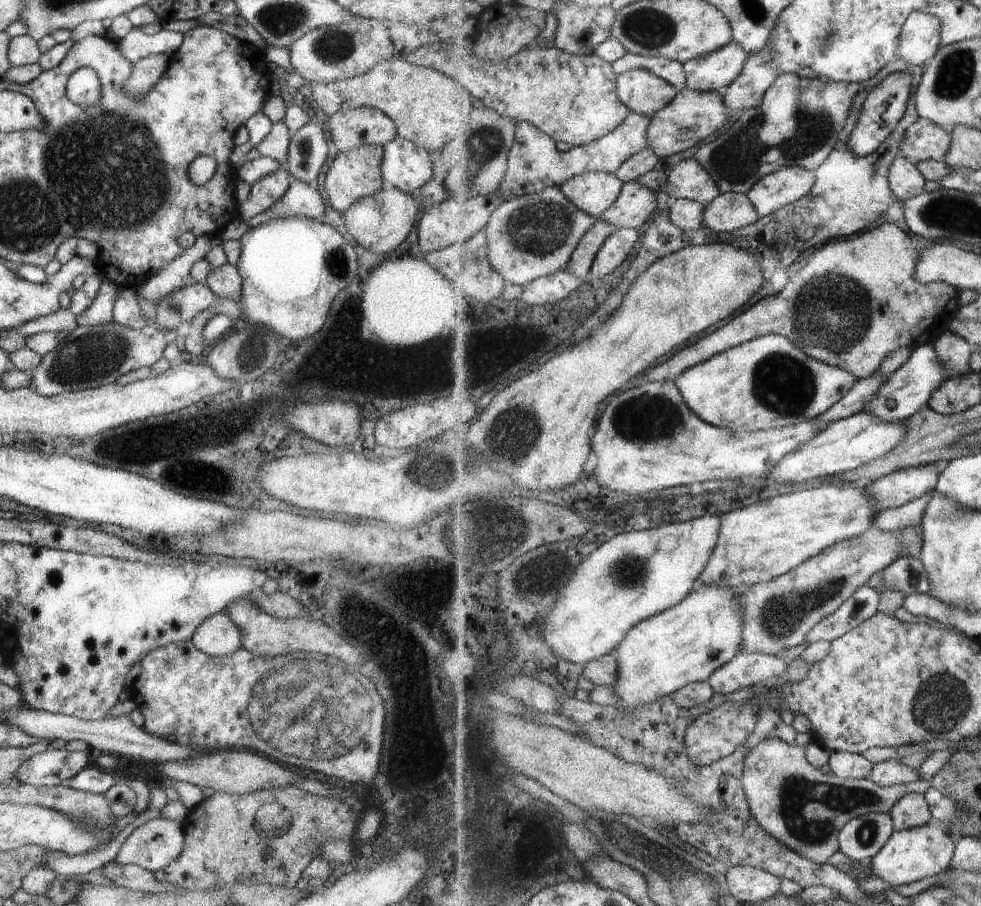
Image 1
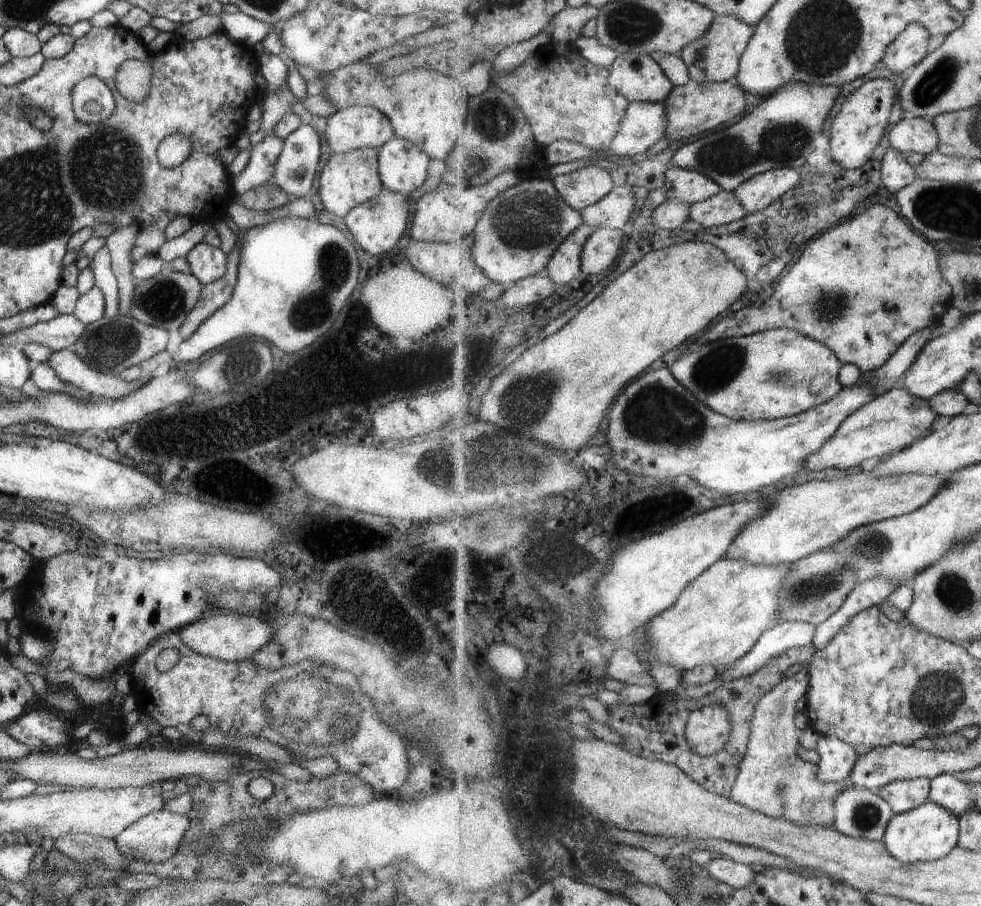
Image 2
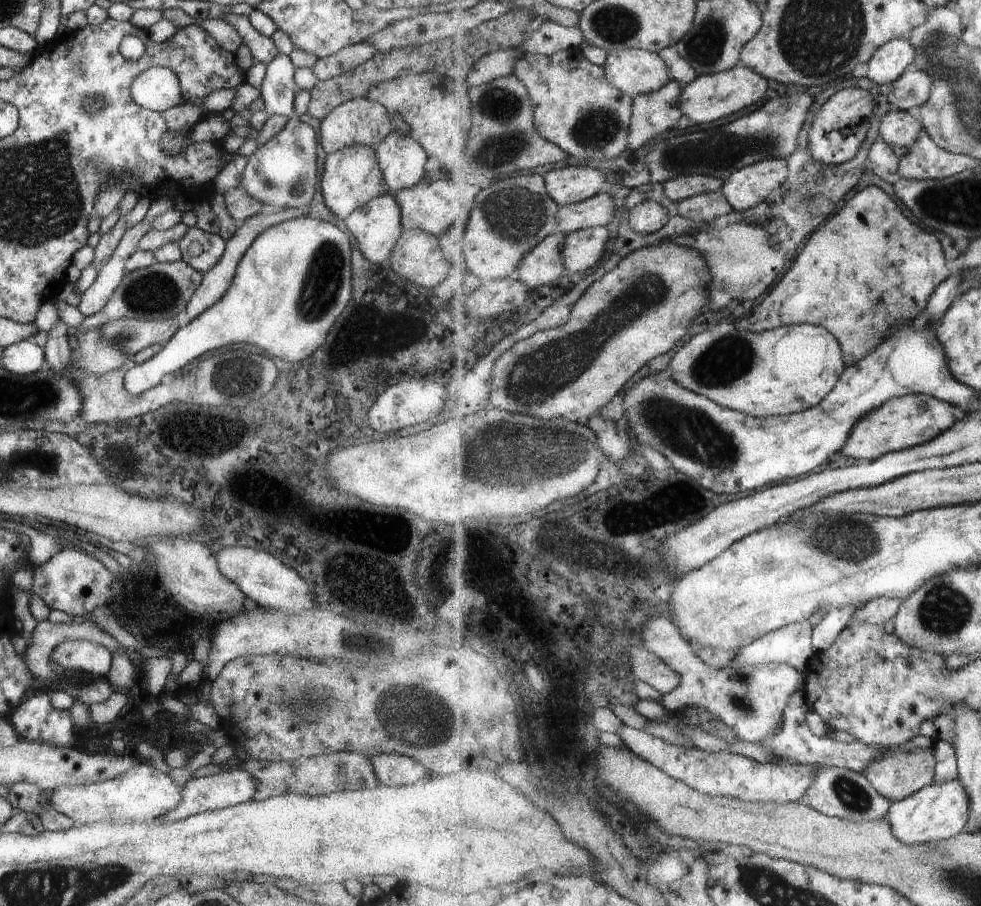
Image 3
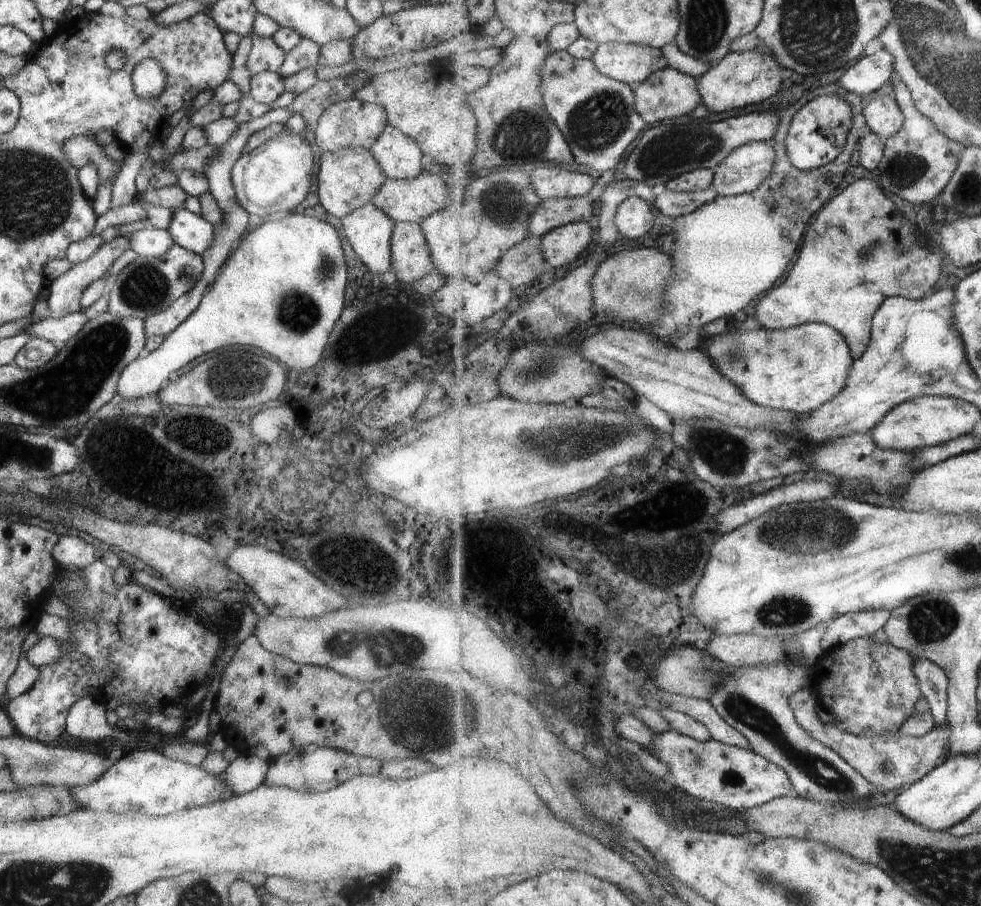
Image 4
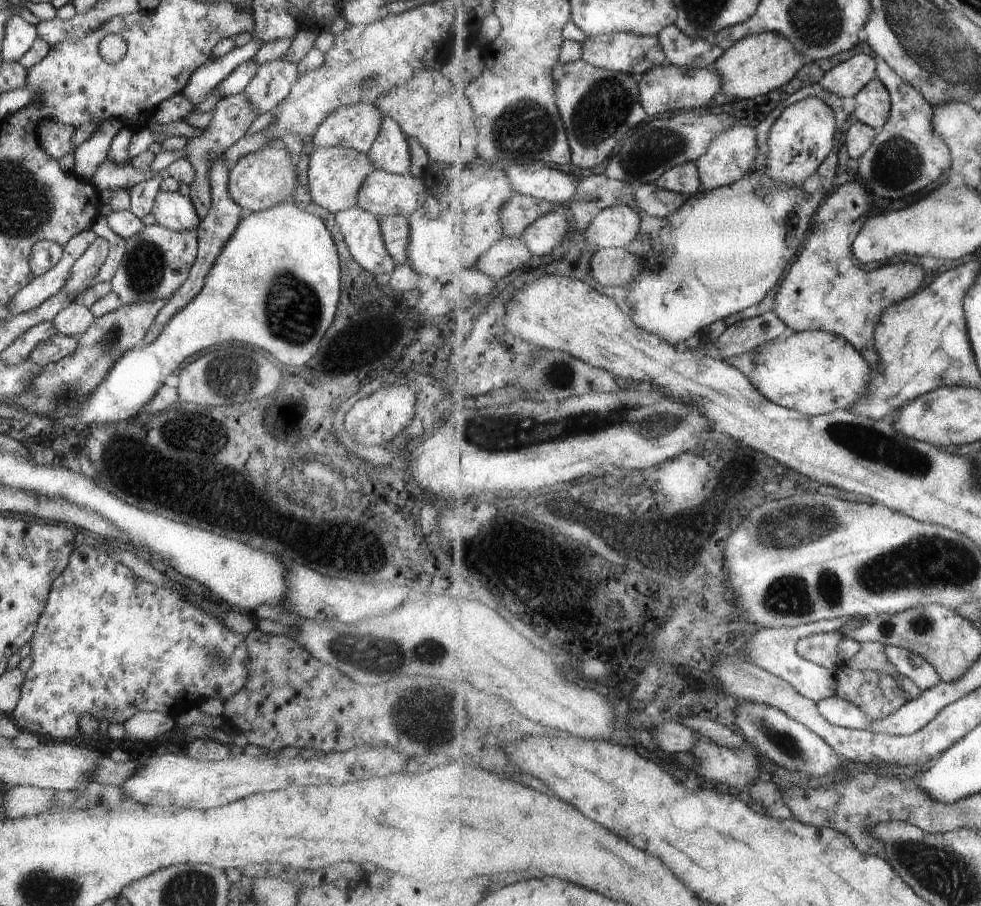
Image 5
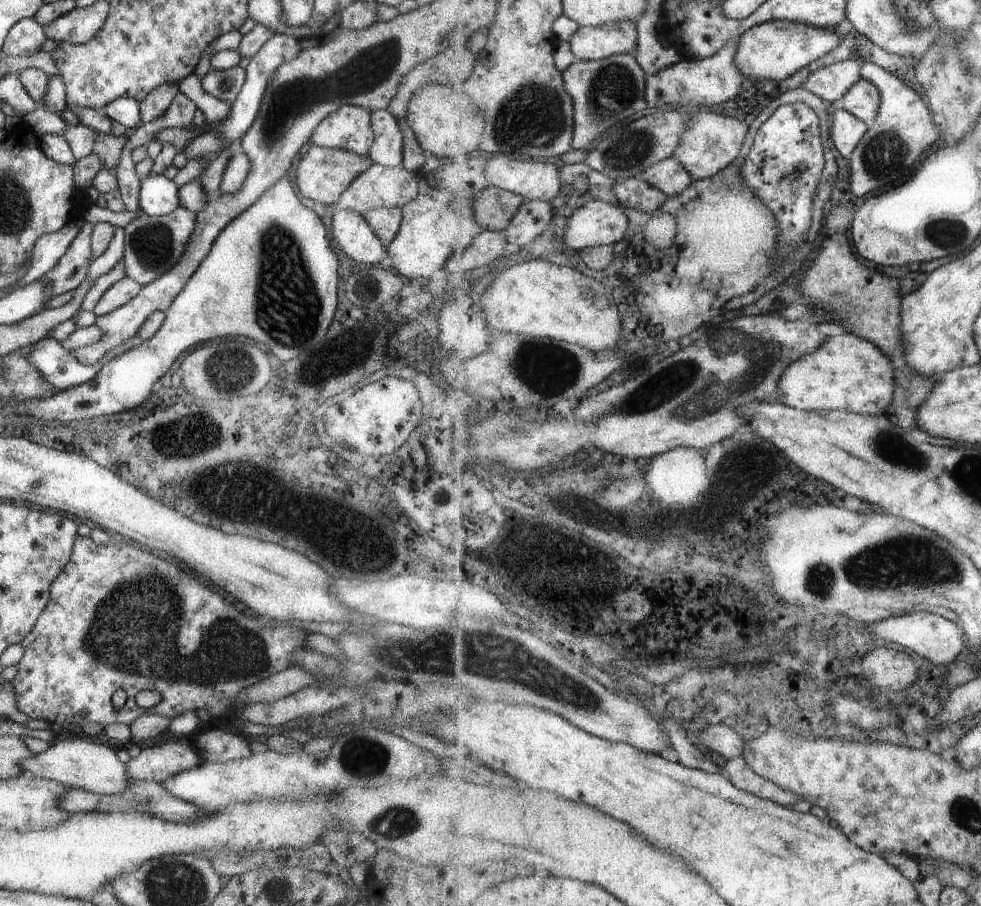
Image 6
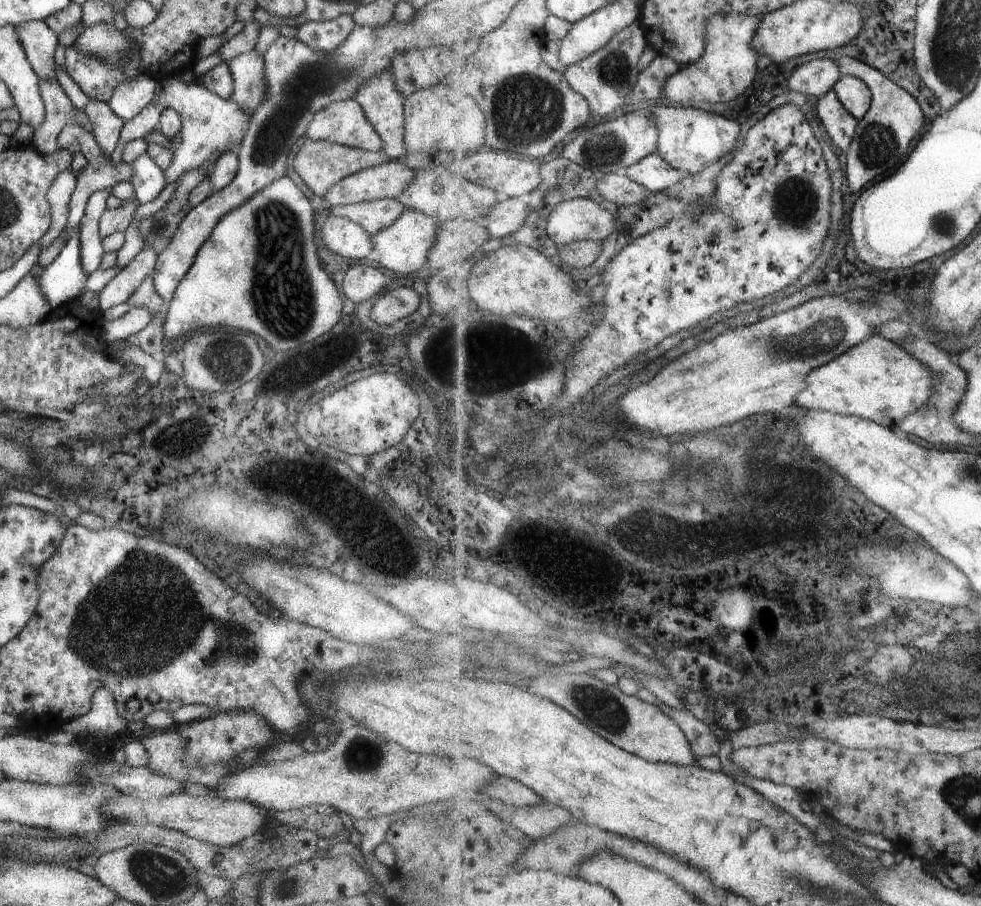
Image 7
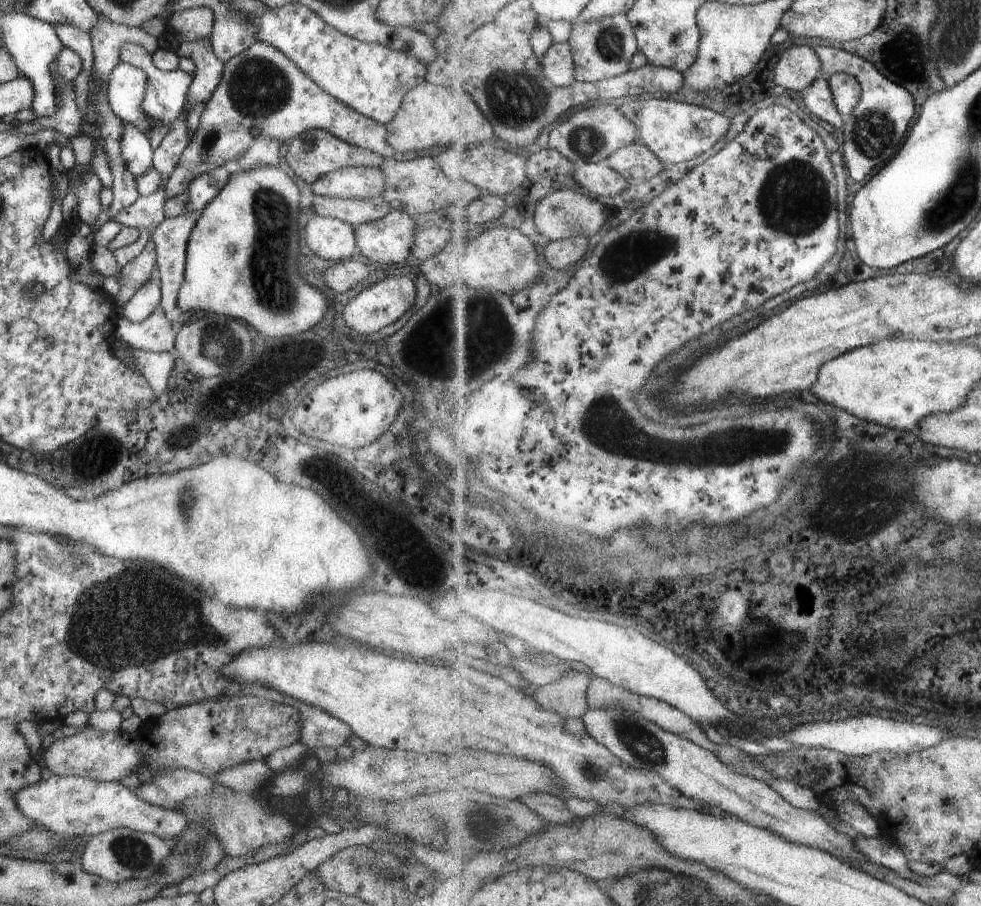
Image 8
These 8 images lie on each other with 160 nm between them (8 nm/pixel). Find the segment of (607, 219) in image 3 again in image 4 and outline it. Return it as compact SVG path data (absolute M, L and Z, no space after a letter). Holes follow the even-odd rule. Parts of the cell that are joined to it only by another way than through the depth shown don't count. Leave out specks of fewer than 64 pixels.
M586 197L542 199L539 208L531 216L529 237L543 237L551 230L571 222L587 221L594 224L594 213L594 203Z

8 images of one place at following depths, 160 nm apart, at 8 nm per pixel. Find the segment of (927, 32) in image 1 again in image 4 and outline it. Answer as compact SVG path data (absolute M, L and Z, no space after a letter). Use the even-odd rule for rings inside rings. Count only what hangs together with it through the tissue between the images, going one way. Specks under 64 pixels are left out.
M885 47L872 55L863 56L859 62L839 78L841 86L861 98L877 92L889 84L896 73L896 56Z

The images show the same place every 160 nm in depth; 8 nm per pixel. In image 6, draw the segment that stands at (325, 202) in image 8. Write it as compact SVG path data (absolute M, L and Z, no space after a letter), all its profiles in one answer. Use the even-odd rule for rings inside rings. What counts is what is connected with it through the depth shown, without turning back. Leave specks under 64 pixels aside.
M379 207L361 214L382 246L386 247L399 230L402 219L400 207Z

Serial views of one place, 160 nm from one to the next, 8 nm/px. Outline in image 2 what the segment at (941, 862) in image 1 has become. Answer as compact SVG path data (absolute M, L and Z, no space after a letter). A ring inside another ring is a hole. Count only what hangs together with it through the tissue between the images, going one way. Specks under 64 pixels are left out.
M930 800L908 813L894 815L882 842L887 850L903 864L938 861L952 854L960 842L960 820L946 808Z

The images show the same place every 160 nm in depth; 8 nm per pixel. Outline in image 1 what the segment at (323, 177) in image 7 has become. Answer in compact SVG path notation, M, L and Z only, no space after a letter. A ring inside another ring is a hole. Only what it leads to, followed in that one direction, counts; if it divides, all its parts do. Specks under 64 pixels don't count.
M359 145L346 151L337 152L325 178L323 178L327 202L337 212L343 213L350 204L353 204L354 200L371 196L375 191L385 186L380 171L382 152L382 147L373 145Z

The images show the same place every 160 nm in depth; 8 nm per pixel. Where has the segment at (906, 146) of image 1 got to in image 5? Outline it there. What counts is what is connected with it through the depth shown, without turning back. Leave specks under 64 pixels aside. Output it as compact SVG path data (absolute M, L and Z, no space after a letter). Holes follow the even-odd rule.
M879 77L873 79L851 101L850 112L852 119L881 131L892 112L892 98L885 83Z

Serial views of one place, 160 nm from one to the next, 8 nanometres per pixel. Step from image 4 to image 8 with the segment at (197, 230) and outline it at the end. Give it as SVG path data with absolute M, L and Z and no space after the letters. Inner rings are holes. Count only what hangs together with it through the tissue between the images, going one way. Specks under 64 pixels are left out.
M123 124L120 138L121 158L126 169L136 179L152 167L152 149L149 147L148 136L130 124Z

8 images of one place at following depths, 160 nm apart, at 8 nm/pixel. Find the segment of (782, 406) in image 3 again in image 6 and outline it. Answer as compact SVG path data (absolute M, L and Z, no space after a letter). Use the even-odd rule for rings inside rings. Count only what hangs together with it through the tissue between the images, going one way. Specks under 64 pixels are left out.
M847 332L830 336L813 352L793 361L778 382L781 400L804 411L851 411L882 415L892 403L896 375L892 360L871 342Z

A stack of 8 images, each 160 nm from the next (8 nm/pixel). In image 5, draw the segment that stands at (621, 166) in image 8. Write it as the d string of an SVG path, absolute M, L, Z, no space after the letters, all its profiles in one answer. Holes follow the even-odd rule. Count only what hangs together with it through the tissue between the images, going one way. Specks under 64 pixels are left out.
M685 163L669 169L655 183L664 189L696 195L702 189L699 171L697 163Z

